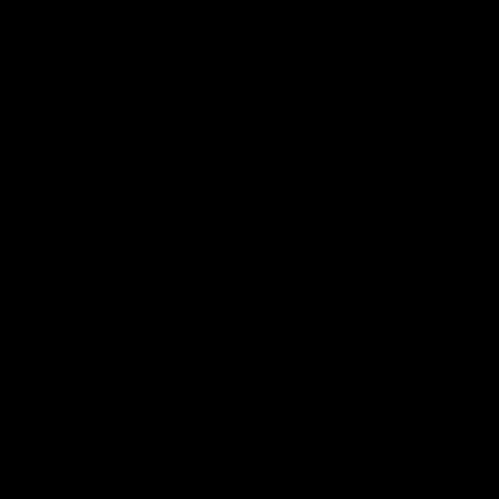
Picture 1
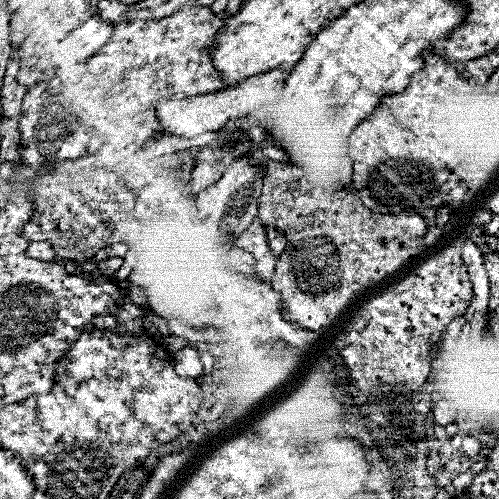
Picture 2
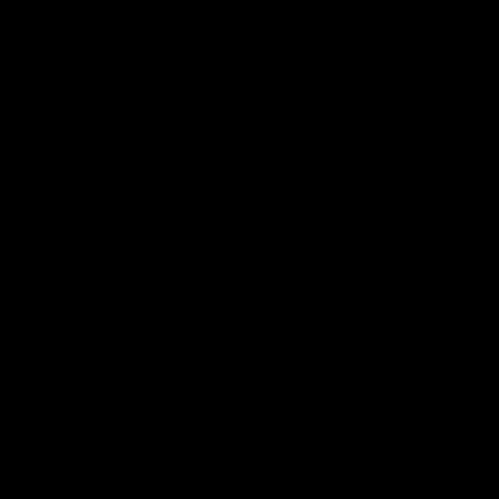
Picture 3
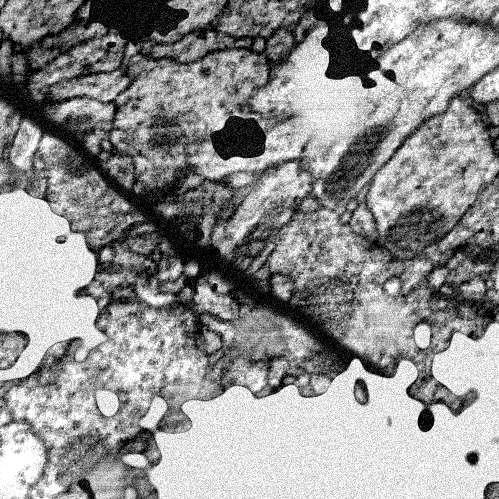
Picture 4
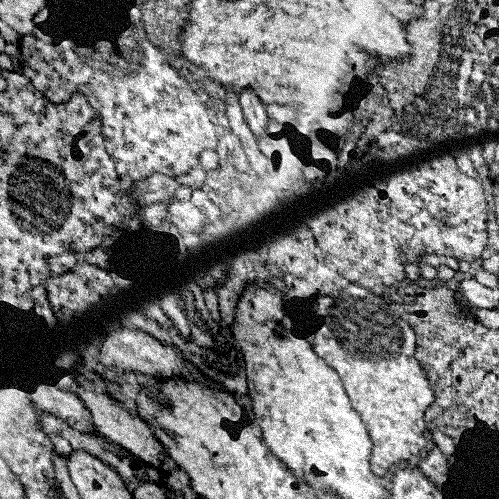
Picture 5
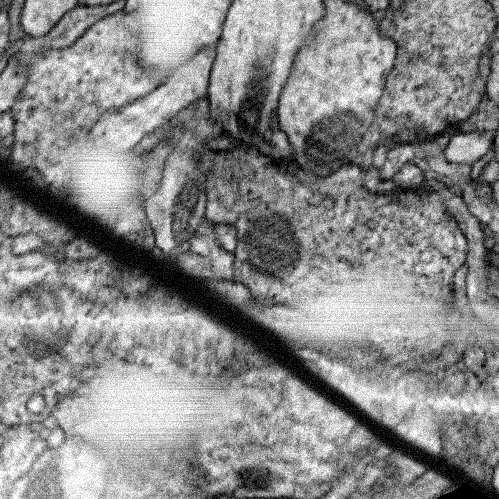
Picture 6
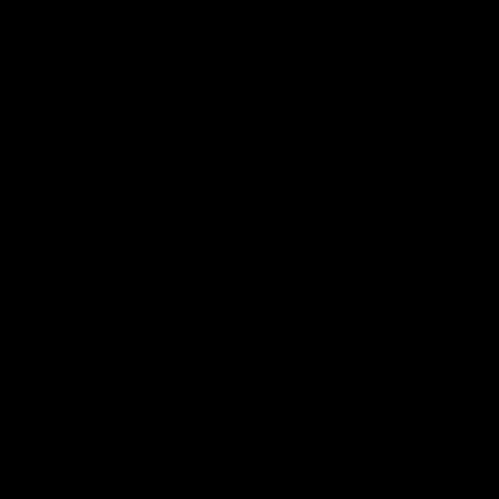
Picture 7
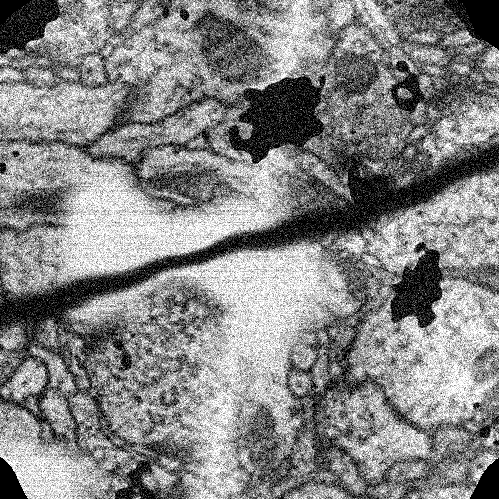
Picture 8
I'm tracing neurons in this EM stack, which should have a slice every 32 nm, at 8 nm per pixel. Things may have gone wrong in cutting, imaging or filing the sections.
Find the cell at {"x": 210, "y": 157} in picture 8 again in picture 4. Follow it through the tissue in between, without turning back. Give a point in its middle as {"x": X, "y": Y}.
{"x": 243, "y": 244}

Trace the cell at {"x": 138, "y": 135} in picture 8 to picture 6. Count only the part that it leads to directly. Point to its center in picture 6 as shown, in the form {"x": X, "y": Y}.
{"x": 122, "y": 130}

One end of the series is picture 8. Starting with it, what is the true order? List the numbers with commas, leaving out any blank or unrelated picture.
8, 4, 6, 2, 5

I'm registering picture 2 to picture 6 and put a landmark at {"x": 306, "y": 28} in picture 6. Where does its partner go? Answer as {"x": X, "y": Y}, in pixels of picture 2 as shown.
{"x": 398, "y": 73}

